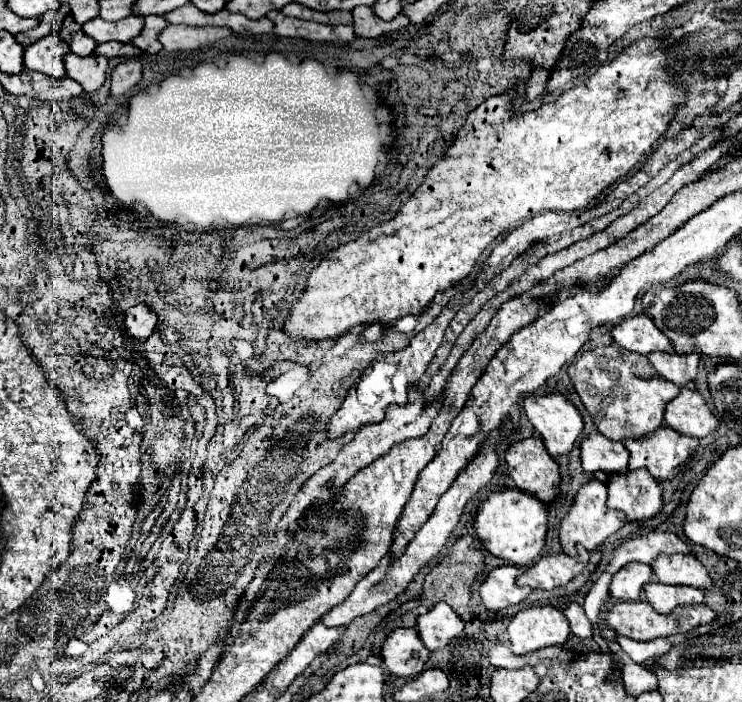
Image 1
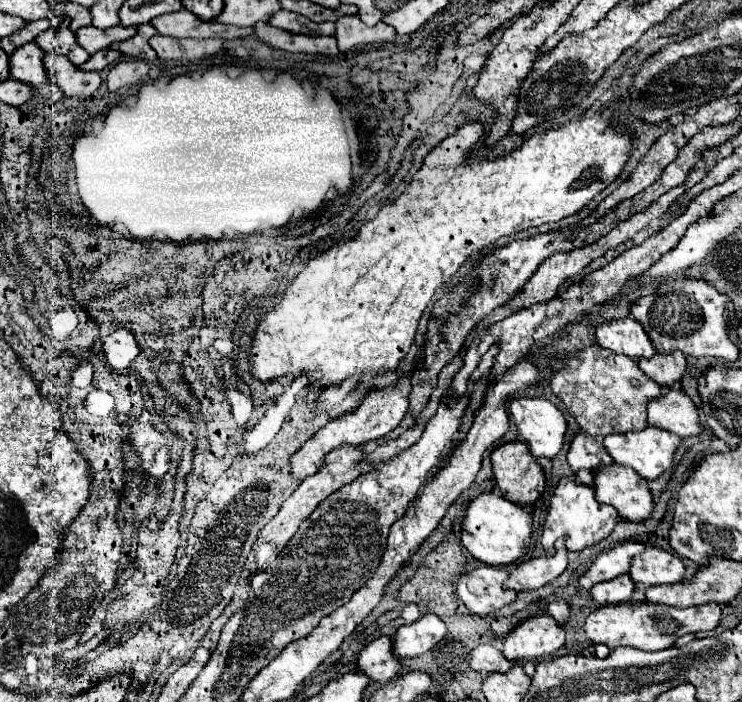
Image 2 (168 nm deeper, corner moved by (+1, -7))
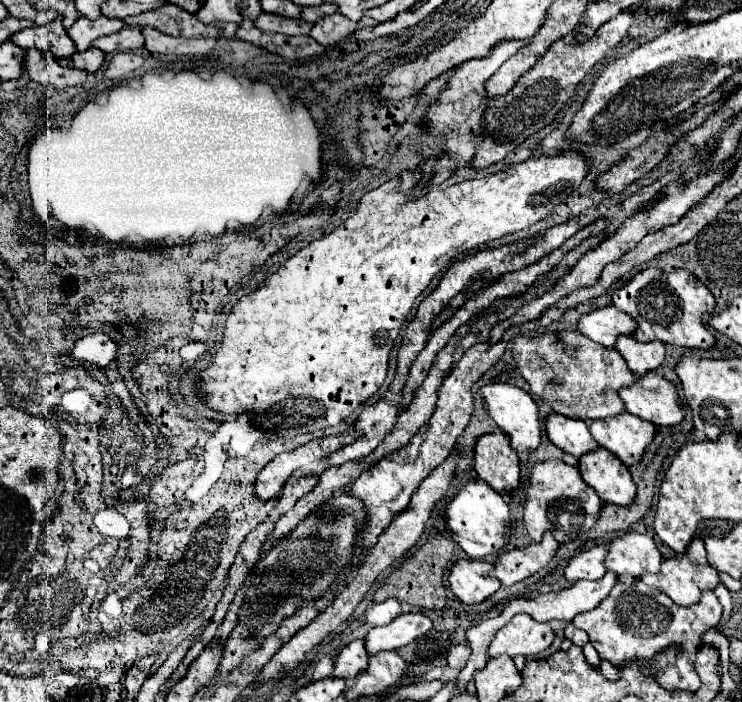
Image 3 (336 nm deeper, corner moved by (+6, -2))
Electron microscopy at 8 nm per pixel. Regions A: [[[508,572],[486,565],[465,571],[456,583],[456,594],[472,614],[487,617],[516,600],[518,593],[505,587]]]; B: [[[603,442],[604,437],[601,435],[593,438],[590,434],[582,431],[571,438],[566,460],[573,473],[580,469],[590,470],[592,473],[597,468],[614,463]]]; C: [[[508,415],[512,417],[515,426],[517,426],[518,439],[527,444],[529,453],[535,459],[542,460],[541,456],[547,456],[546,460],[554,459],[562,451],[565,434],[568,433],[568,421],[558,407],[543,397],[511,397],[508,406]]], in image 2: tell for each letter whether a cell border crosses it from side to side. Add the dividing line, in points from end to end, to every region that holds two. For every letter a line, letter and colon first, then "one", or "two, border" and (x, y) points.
A: one
B: one
C: one

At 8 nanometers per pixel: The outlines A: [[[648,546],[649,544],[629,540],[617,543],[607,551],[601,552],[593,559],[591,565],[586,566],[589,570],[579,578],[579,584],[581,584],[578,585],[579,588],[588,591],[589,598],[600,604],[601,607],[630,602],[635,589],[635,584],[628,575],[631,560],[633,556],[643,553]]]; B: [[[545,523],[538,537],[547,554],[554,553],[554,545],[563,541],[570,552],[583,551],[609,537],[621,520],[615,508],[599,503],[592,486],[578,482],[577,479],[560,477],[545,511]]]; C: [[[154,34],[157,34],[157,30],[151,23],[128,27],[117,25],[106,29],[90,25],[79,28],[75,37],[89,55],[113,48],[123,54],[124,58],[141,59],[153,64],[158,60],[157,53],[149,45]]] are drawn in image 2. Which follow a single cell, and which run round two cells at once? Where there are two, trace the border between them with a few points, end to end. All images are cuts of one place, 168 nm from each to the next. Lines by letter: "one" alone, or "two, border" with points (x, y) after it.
A: two, border (627, 574), (623, 573), (611, 579), (598, 581), (587, 590)
B: one
C: two, border (136, 26), (136, 31), (131, 37), (115, 41), (110, 47)

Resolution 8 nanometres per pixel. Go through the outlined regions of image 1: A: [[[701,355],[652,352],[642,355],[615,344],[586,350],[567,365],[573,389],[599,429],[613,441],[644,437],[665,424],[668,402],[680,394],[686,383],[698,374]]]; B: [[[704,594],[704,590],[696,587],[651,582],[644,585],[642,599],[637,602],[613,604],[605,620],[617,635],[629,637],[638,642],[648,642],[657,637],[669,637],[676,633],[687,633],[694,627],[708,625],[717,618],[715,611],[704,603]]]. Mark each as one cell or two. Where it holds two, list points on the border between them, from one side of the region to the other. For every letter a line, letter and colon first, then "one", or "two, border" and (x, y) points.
A: two, border (647, 356), (652, 367), (661, 376), (681, 387)
B: two, border (642, 598), (661, 614), (668, 614), (681, 604), (703, 603)

